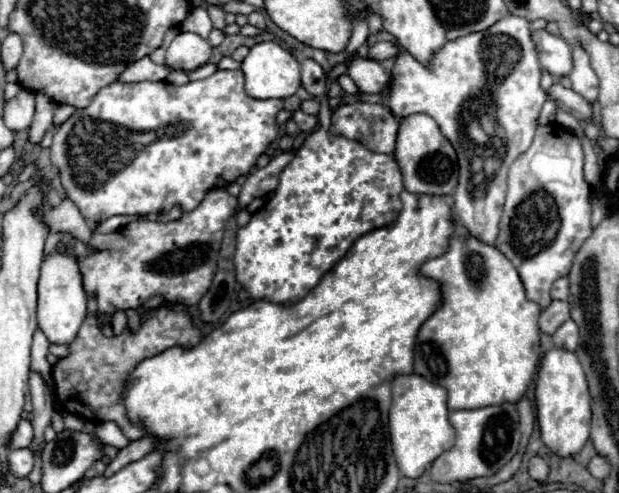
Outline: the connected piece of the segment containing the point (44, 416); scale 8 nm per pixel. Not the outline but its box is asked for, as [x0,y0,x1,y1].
[29,372,55,456]

